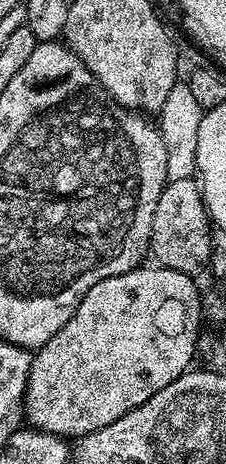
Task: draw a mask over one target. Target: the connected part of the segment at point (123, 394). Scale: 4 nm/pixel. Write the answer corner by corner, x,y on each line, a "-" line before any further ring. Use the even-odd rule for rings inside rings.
146,268
100,279
80,299
80,307
76,307
72,319
31,356
24,417
33,428
67,439
84,438
100,431
100,427
108,427
108,423
116,423
120,415
148,403
156,391
164,391
168,383
191,368
190,360
198,345
198,320
202,317
202,301
194,282
197,280
175,269

